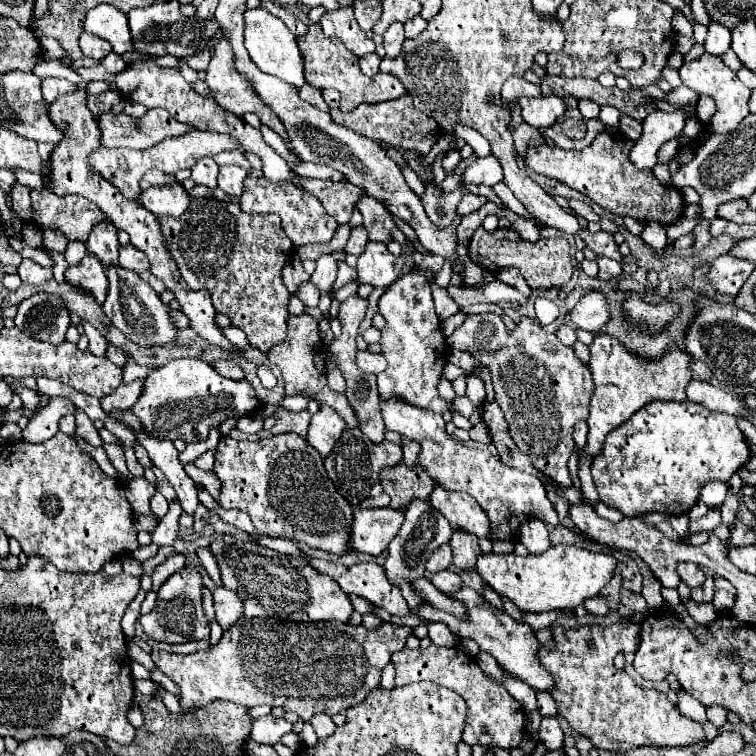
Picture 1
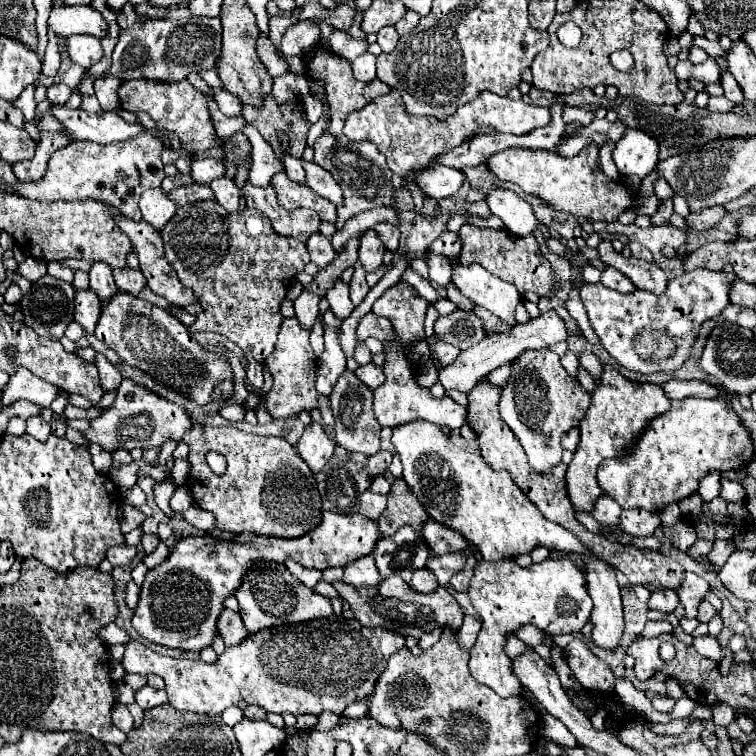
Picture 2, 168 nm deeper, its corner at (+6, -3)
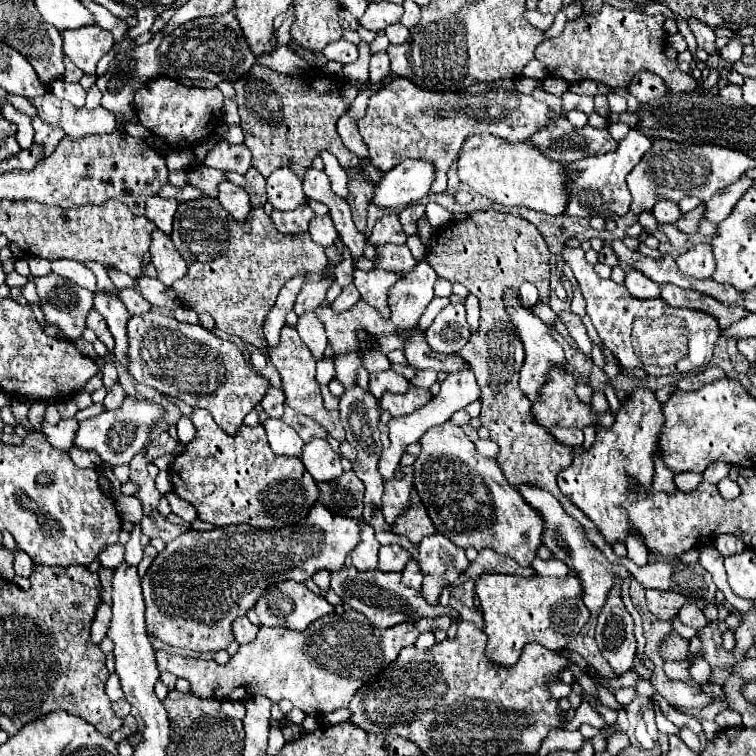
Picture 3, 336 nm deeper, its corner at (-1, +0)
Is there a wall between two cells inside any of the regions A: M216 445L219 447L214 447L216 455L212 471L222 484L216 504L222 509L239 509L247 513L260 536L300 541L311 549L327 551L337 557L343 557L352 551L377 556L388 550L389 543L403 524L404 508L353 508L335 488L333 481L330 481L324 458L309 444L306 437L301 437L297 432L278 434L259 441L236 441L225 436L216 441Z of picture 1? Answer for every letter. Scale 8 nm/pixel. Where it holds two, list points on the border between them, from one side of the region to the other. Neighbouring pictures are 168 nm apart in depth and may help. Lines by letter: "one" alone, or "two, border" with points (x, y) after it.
A: two, border (354, 508), (352, 524), (349, 527), (349, 547), (352, 550)

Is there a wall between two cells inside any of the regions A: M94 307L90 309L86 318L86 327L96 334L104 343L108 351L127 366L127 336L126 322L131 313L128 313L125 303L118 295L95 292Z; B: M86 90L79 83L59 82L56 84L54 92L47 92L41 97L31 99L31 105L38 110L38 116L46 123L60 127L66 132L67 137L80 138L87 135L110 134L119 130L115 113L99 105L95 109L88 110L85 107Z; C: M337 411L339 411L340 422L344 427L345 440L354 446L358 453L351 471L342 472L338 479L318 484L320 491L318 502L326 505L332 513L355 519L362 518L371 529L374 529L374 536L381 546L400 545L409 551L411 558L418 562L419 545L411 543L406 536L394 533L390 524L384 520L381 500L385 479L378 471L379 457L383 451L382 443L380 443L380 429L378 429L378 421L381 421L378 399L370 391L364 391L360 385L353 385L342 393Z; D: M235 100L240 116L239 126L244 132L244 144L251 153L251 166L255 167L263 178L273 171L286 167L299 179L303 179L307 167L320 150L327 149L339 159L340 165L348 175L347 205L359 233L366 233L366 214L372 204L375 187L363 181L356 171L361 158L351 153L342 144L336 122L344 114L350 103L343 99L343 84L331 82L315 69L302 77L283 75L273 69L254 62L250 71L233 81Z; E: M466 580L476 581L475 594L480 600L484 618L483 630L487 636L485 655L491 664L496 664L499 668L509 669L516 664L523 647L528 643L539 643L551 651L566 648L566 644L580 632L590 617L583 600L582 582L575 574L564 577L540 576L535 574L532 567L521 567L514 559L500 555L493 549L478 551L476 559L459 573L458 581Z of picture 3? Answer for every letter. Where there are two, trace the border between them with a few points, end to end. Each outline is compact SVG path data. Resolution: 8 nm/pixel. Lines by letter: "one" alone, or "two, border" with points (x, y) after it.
A: two, border (93, 307), (105, 320), (107, 328), (112, 335), (114, 342), (113, 350)
B: two, border (53, 92), (60, 98), (83, 108)
C: two, border (351, 471), (364, 485), (362, 517)
D: one
E: two, border (534, 574), (522, 576), (507, 572), (484, 572), (475, 580)

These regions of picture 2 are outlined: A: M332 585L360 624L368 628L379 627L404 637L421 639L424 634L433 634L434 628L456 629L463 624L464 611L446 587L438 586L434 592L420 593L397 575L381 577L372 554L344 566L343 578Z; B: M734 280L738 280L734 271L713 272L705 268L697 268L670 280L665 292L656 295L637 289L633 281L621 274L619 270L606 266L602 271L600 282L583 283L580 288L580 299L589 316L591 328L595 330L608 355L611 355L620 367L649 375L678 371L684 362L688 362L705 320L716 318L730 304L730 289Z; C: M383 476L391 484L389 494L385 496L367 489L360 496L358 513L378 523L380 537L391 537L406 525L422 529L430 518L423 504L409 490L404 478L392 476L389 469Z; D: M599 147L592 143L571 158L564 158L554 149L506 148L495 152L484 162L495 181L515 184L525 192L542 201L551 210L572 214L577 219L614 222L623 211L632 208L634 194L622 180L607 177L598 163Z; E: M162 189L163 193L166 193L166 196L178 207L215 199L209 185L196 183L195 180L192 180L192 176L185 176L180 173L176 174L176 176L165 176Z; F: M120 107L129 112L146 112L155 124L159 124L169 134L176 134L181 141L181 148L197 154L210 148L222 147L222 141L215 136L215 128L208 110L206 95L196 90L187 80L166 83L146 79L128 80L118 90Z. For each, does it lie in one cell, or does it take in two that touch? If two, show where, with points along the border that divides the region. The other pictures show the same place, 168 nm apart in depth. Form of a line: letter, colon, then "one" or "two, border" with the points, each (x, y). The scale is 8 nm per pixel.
A: two, border (382, 577), (376, 586), (359, 587), (355, 587), (341, 579)
B: two, border (600, 280), (606, 287), (610, 287), (620, 293), (630, 293), (637, 289)
C: two, border (386, 495), (386, 506), (381, 512), (378, 522)
D: one
E: two, border (195, 183), (171, 189), (166, 193)
F: one

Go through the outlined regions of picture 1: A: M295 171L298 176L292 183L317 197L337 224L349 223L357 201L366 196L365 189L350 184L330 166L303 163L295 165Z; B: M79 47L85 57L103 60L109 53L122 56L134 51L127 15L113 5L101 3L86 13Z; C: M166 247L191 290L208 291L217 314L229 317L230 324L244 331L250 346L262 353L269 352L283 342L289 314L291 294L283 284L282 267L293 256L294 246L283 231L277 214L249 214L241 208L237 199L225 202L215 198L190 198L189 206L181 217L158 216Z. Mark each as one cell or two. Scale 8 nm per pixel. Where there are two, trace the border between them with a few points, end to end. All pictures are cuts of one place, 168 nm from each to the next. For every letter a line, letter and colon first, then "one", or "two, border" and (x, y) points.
A: two, border (298, 176), (335, 181), (344, 178)
B: two, border (84, 32), (101, 36), (112, 46), (113, 51)
C: one

